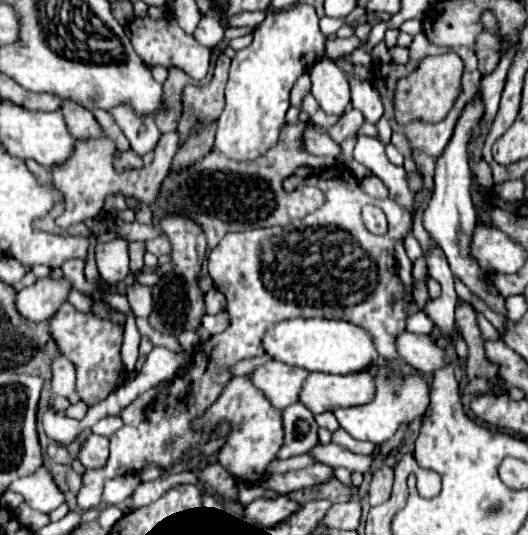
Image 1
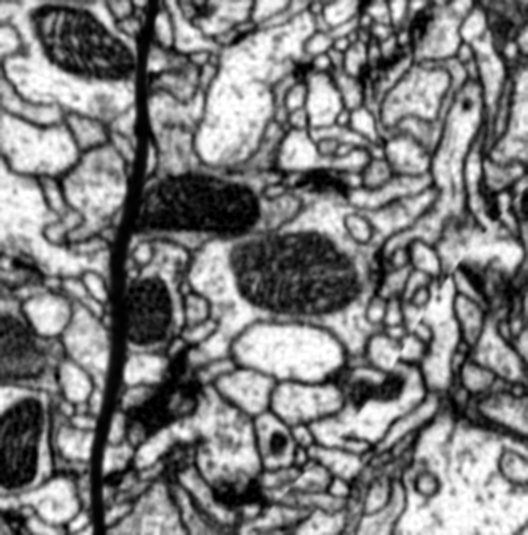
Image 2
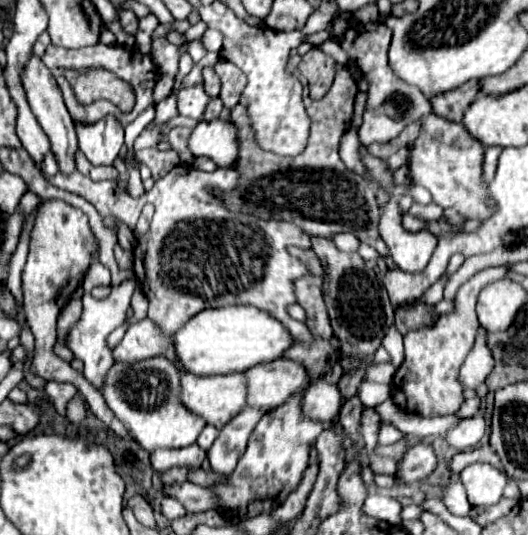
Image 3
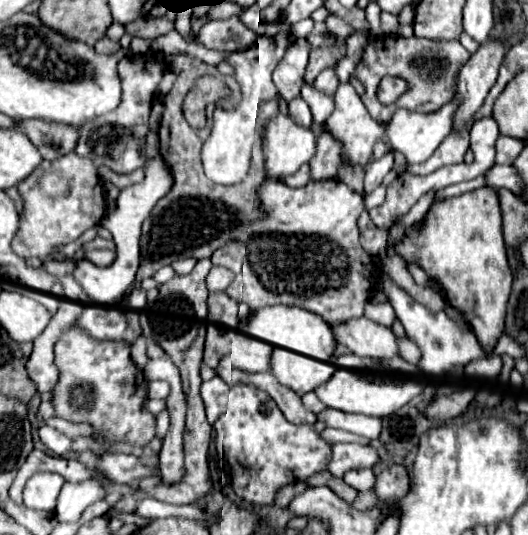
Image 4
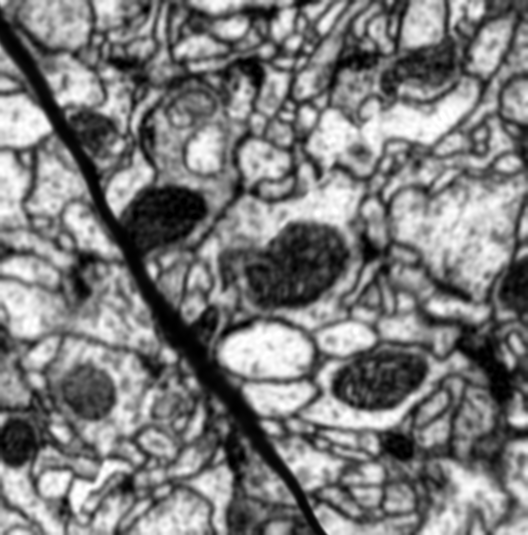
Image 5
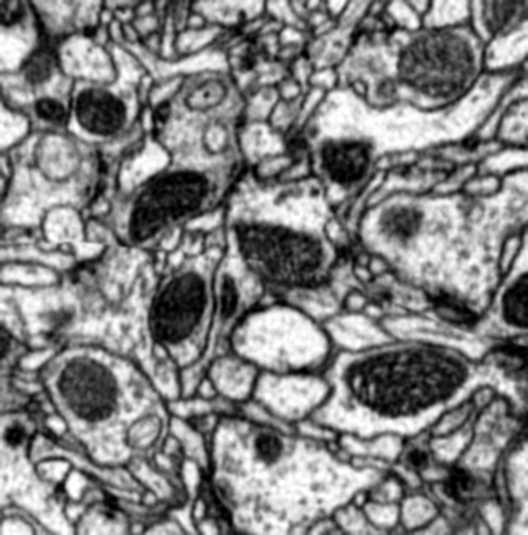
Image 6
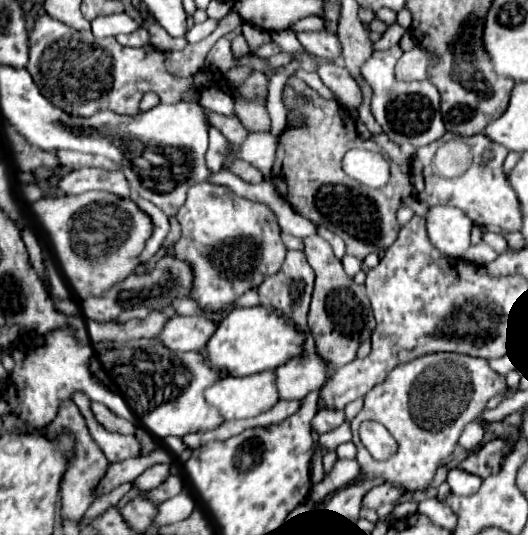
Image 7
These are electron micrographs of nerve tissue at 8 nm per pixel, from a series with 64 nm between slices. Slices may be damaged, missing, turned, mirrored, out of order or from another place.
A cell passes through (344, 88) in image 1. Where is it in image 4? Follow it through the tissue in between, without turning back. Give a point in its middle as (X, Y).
(321, 104)

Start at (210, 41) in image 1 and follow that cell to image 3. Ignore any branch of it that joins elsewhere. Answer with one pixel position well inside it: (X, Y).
(269, 93)

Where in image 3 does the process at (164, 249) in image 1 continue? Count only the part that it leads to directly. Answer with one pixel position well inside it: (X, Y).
(348, 242)

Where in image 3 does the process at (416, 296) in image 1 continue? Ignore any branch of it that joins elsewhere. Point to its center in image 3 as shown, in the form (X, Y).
(97, 275)

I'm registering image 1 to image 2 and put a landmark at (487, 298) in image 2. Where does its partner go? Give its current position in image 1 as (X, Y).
(486, 301)

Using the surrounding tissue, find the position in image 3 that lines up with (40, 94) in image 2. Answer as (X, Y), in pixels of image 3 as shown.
(490, 69)

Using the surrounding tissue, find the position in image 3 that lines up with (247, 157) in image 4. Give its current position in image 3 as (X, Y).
(267, 129)

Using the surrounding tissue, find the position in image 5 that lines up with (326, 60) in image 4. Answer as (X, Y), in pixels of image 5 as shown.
(309, 87)

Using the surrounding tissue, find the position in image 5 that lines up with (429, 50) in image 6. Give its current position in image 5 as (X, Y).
(405, 67)

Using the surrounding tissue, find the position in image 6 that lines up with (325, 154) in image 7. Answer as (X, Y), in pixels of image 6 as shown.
(185, 148)

